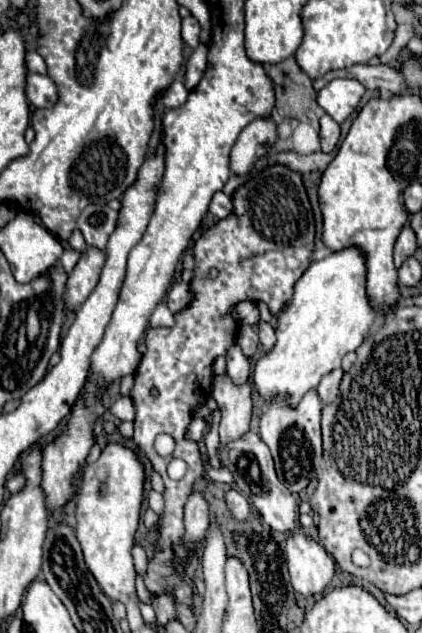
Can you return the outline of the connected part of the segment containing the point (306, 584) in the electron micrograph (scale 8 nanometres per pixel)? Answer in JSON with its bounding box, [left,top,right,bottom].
[285,535,335,601]

